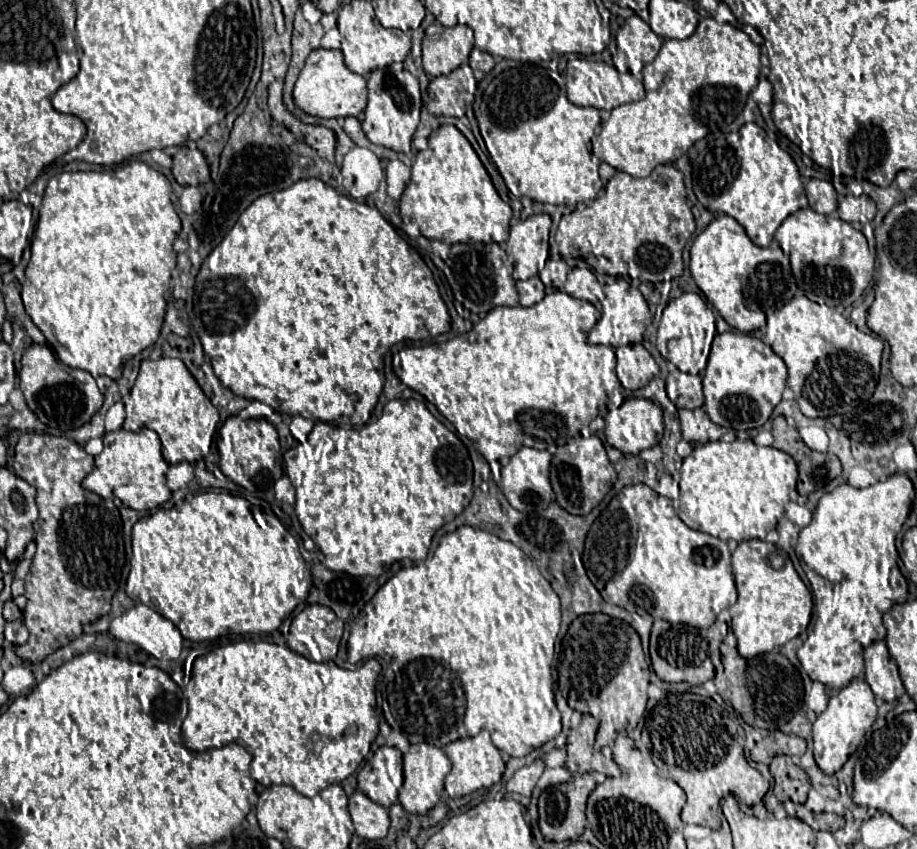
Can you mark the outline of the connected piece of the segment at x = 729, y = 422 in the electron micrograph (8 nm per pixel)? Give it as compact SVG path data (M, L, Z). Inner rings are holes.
M738 331L718 333L712 341L708 365L703 372L704 407L708 417L722 427L748 431L762 427L782 399L786 365L762 339Z

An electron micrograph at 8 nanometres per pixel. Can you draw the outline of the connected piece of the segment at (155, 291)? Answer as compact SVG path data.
M136 160L124 165L114 167L112 171L78 171L78 173L56 173L44 191L42 197L42 207L40 207L40 219L38 227L35 228L32 237L31 259L26 267L26 283L22 285L22 299L26 313L32 317L36 327L44 333L46 341L58 355L62 363L74 369L84 369L92 373L94 377L108 375L112 379L120 379L122 369L126 361L130 361L134 355L144 351L146 347L154 345L160 335L160 327L164 323L164 313L166 313L166 299L164 293L168 291L171 281L171 271L176 267L177 256L173 249L173 243L180 233L180 217L170 201L170 181L156 169L148 167L146 163Z

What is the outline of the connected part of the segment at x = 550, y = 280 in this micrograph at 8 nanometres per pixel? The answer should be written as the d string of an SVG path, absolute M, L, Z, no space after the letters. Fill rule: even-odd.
M547 260L545 267L540 271L539 277L545 286L553 285L559 289L567 279L570 269L563 260Z

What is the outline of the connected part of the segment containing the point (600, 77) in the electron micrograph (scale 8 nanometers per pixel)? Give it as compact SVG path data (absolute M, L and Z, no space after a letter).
M618 50L621 56L613 61L615 67L602 61L588 61L585 57L576 54L563 55L563 58L567 59L567 64L565 73L562 74L562 83L564 83L564 89L566 89L566 97L574 105L596 107L596 109L608 109L610 111L618 105L640 101L642 97L645 97L643 76L642 79L634 79L632 74L625 73L626 71L630 72L628 59L626 59L624 51Z

